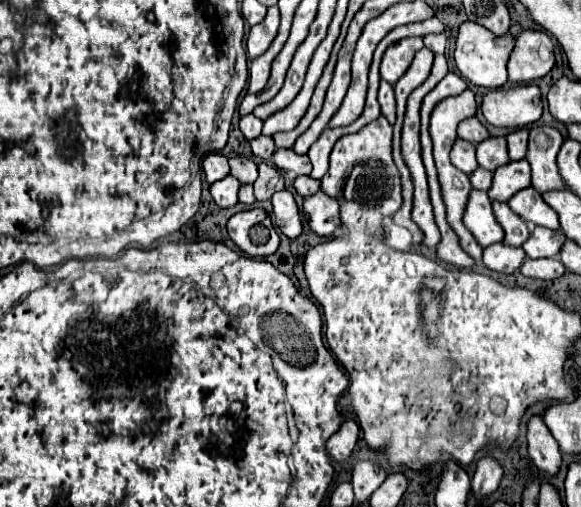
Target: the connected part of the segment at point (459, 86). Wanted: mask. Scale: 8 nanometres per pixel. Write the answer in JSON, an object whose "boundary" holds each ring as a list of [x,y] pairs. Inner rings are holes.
{"boundary":[[[449,73],[447,77],[443,77],[443,81],[429,91],[429,95],[425,95],[423,105],[421,105],[421,147],[423,147],[423,163],[427,169],[427,177],[429,177],[429,191],[431,195],[439,193],[439,181],[437,181],[437,169],[435,169],[435,161],[433,161],[433,153],[431,153],[431,137],[429,137],[429,117],[431,111],[435,109],[435,105],[447,97],[453,95],[461,95],[467,89],[467,83],[455,75]]]}

